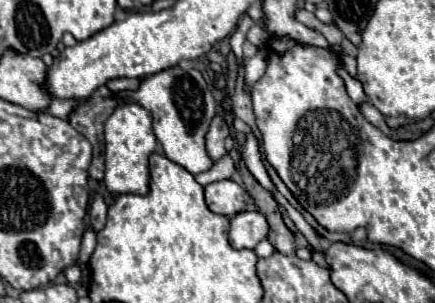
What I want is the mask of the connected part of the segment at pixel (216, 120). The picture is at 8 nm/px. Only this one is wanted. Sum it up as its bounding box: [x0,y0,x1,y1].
[207,115,229,161]

